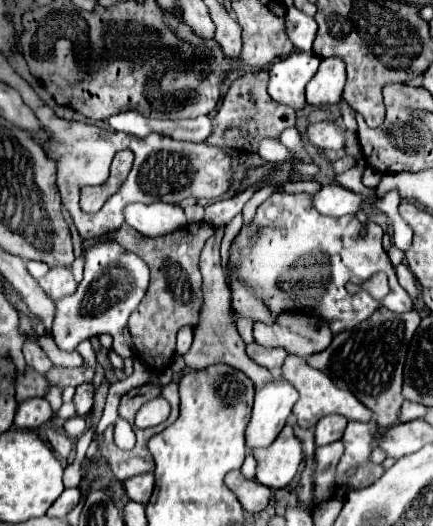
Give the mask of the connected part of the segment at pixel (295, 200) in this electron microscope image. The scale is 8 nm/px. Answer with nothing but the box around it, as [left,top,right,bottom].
[235,193,413,333]

